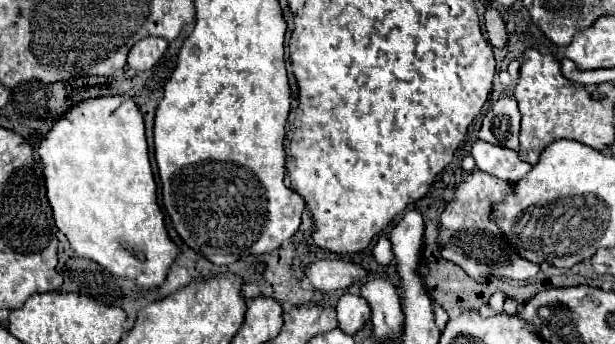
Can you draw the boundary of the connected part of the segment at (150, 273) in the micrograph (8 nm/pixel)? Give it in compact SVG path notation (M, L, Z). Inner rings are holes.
M104 96L74 106L40 142L38 154L44 164L46 190L56 226L66 234L72 250L80 258L98 262L116 276L132 278L142 290L162 286L180 248L168 236L164 214L158 206L158 188L150 166L146 130L134 100L130 96Z

